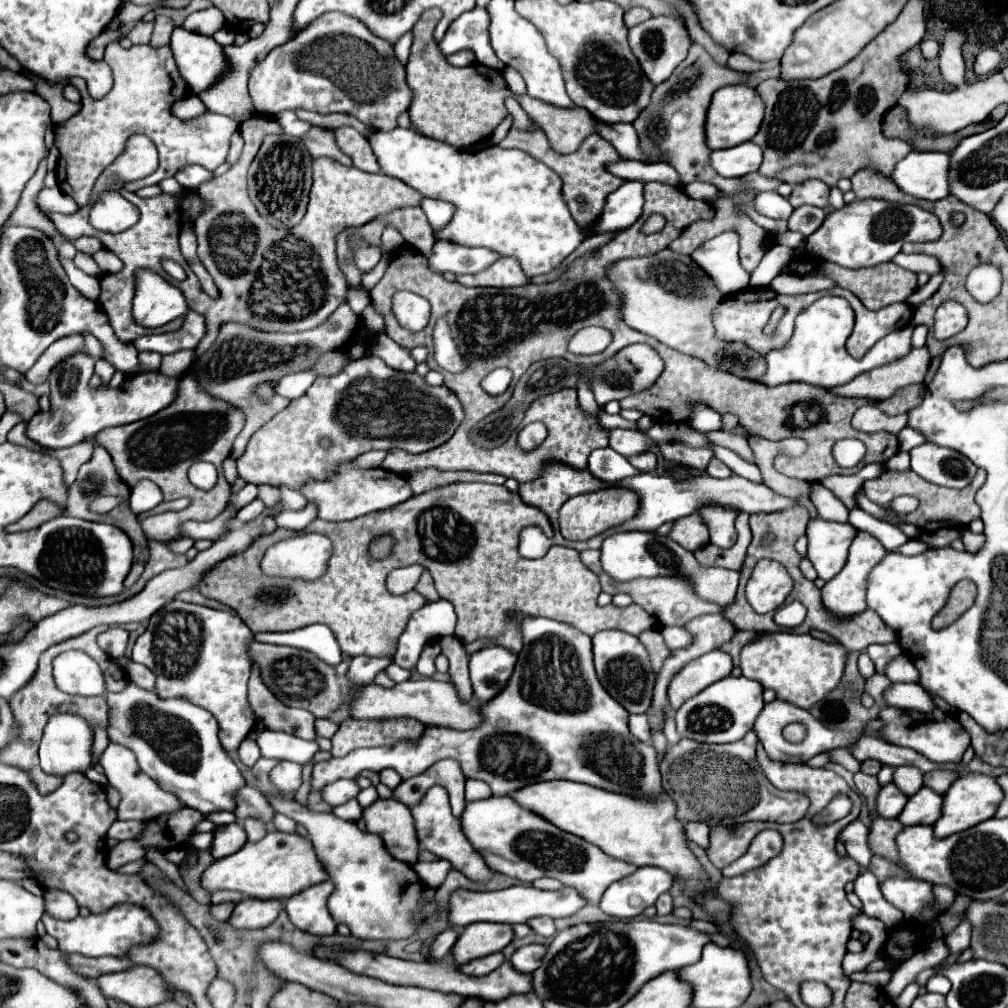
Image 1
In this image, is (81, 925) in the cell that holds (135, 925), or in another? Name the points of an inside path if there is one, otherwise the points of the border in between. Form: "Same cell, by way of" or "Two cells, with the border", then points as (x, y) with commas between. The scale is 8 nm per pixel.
Same cell, by way of (106, 934)

